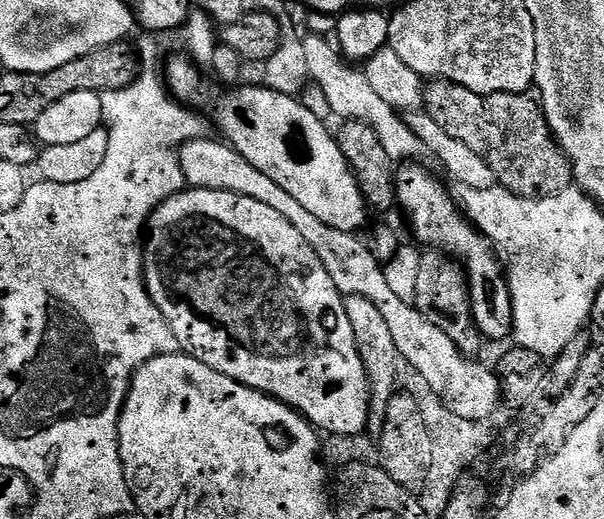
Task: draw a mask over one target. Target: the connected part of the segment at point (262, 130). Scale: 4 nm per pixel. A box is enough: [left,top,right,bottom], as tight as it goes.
[213,86,367,233]

